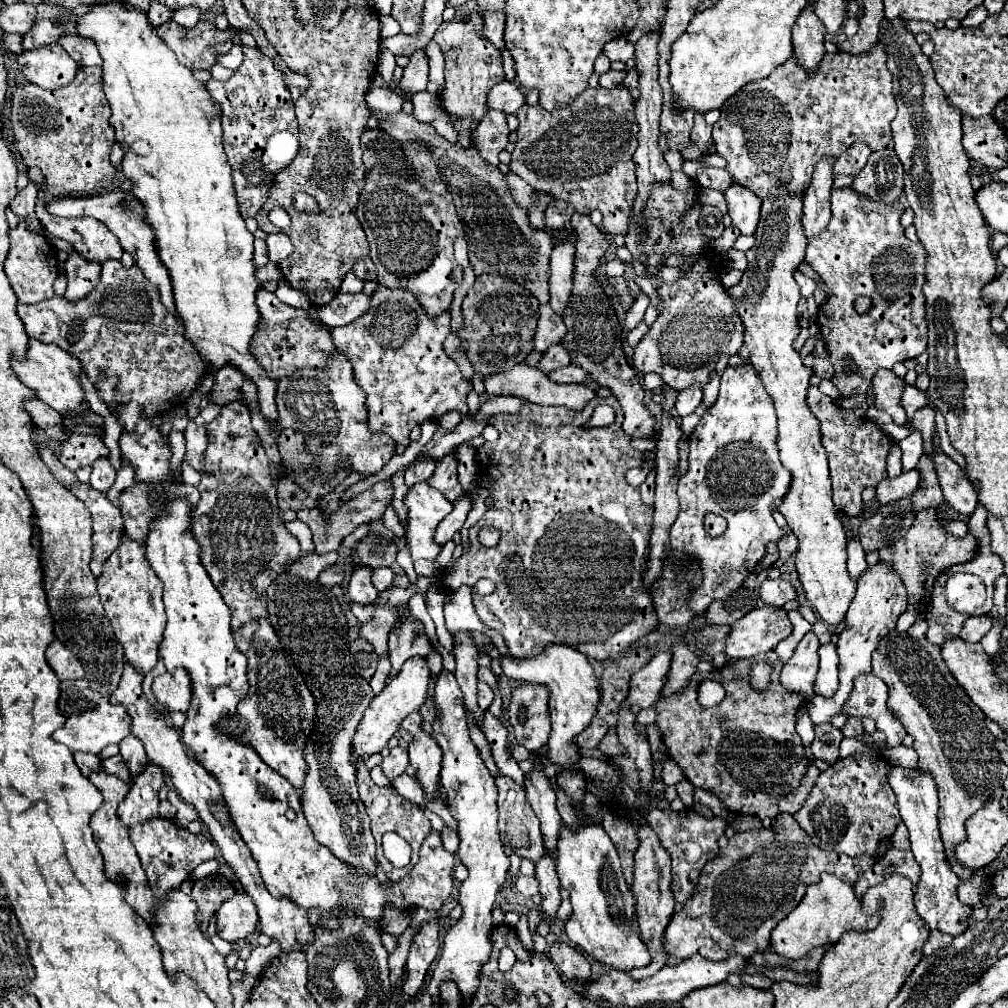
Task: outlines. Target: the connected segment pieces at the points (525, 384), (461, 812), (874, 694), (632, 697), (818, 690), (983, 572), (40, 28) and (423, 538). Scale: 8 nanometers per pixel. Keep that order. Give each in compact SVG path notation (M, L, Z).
M521 362L517 366L513 366L513 370L505 372L505 374L489 374L489 378L485 380L485 390L491 396L517 396L541 406L567 406L573 410L581 410L591 398L595 398L595 390L591 386L585 384L555 384L551 382L545 374L541 374L541 370Z
M446 670L439 673L433 702L433 738L443 750L441 786L447 794L449 812L457 820L457 834L461 840L457 856L469 870L469 878L459 886L459 904L463 906L463 916L445 936L445 946L439 958L439 970L445 970L445 976L457 980L463 998L469 1000L477 992L479 970L491 954L491 910L497 890L505 882L509 870L509 856L505 854L505 846L497 830L497 786L491 772L483 764L477 746L469 736L461 688L457 686L453 673Z
M865 674L855 680L853 692L843 712L847 712L849 716L873 718L877 730L885 732L887 736L887 748L899 746L907 734L905 728L901 726L901 720L887 706L885 682L881 682L881 678L877 678L875 674Z
M669 652L655 654L647 666L643 666L637 674L633 674L629 694L627 694L627 702L631 706L635 704L639 708L653 706L659 698L659 692L661 692L663 684L665 684L669 664L671 664L671 654Z
M821 644L818 654L820 657L819 674L815 678L814 692L817 695L831 697L839 686L838 664L839 656L835 644Z
M987 546L980 548L973 560L960 564L960 566L964 567L965 572L975 574L985 582L987 600L985 600L981 612L977 612L977 614L989 614L989 610L993 606L994 582L1004 572L1003 561Z
M41 2L37 6L33 30L29 30L23 36L23 48L33 50L39 46L57 44L59 38L75 30L75 26L77 26L77 16L73 14L73 10L67 10L65 6Z
M425 480L413 484L403 502L409 510L405 536L411 558L435 560L441 548L433 542L433 534L437 524L451 512L451 502Z

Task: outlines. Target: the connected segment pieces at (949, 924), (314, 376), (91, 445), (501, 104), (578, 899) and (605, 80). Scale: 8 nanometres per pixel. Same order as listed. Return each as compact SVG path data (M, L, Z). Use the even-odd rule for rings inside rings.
M889 764L889 774L887 774L889 786L893 788L897 802L899 802L899 814L909 830L911 836L911 850L915 860L921 866L921 880L915 892L915 908L917 914L927 922L927 926L933 930L947 932L951 936L957 936L965 932L965 926L959 924L963 916L971 912L971 908L957 898L957 884L959 878L953 874L949 860L945 858L945 848L941 842L939 834L939 824L937 824L937 786L933 782L931 774L925 774L921 770L913 768L903 768L903 766L893 766Z
M333 352L333 360L325 370L299 368L293 378L281 378L277 386L277 410L279 418L267 422L273 432L281 432L289 426L297 426L305 438L305 452L313 458L313 466L305 472L311 482L329 482L337 470L359 472L361 480L367 480L381 472L391 460L393 440L383 432L371 432L365 416L365 392L355 384L351 364L339 352ZM343 462L349 462L345 468Z
M73 434L63 446L59 460L69 468L77 470L81 466L91 466L97 458L109 456L109 450L105 448L103 440L93 434Z
M503 80L491 88L487 98L489 110L501 110L505 114L515 114L525 104L525 94L513 82Z
M563 822L555 860L561 888L569 892L573 904L573 914L565 924L569 940L577 944L587 956L611 964L623 972L647 966L651 962L647 946L629 924L633 920L635 898L623 878L617 848L613 840L605 834L603 826L595 822L581 822L577 830L569 830L569 826L565 826Z
M610 69L604 74L600 75L599 78L599 85L603 88L612 88L613 86L617 86L621 84L622 80L626 76L626 71L615 71L613 69Z

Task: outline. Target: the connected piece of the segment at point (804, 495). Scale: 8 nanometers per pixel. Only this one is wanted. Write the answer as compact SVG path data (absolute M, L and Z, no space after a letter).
M767 198L761 206L761 220L755 232L755 246L747 250L747 270L743 272L743 278L737 286L729 288L729 296L735 300L737 314L745 326L745 340L743 346L747 346L751 354L751 364L757 370L767 394L771 396L777 418L779 418L779 458L781 464L791 472L791 486L787 494L783 496L783 502L779 504L779 512L787 518L789 528L799 538L799 550L795 554L795 568L805 592L805 598L811 602L813 610L829 624L839 624L845 618L845 612L855 596L855 582L849 578L845 562L847 562L847 540L841 518L837 518L835 504L831 502L831 478L827 468L827 454L821 444L821 432L819 422L813 416L813 412L807 406L807 390L809 390L809 378L815 374L813 368L803 366L801 354L793 348L793 342L797 340L801 326L797 322L797 302L801 298L799 286L793 278L793 270L803 262L807 238L801 228L801 198L785 198L785 200L771 200Z

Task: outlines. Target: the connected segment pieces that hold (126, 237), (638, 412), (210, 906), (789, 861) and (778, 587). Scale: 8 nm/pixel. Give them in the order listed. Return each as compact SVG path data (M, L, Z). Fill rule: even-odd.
M113 190L113 192L105 192L105 194L95 194L95 196L89 196L89 198L71 198L69 196L69 198L49 202L47 210L55 216L67 216L67 218L93 216L99 222L103 222L119 238L123 250L133 256L135 266L139 266L143 270L145 278L149 278L149 282L153 282L157 286L161 302L177 318L177 310L173 310L173 288L171 288L171 282L169 282L169 270L165 270L165 264L161 264L161 260L157 258L153 228L147 222L141 222L141 218L145 218L145 210L141 210L141 202L137 202L137 198L133 198L131 192Z
M573 214L571 226L577 234L577 260L575 260L575 272L573 272L573 298L565 308L565 324L567 334L563 338L563 346L571 352L571 364L579 366L587 372L589 382L595 386L607 386L615 398L619 400L625 422L623 430L625 434L633 438L647 438L655 440L655 418L643 404L643 384L641 378L633 372L633 368L627 364L621 340L623 332L617 320L617 312L613 308L613 302L603 290L597 286L597 280L593 278L593 270L599 266L605 250L609 248L609 240L605 234L601 234L589 220L587 214Z
M219 874L197 880L193 884L191 898L197 902L197 906L203 914L203 924L207 924L209 918L219 910L221 902L225 902L225 898L231 898L233 894L235 894L235 890L233 890L231 882Z
M783 812L775 820L773 828L735 832L727 848L719 850L701 870L693 896L665 928L663 946L669 956L685 960L689 954L701 954L709 960L721 960L741 954L749 960L757 952L763 954L769 948L771 930L801 902L807 886L821 880L823 872L835 874L853 886L863 872L879 862L877 852L849 858L847 854L821 850L791 814ZM715 886L725 886L725 900L715 892Z
M777 578L777 580L763 580L761 588L759 588L759 596L761 600L767 604L767 606L775 606L775 608L781 608L785 602L797 598L797 592L795 588L783 580L783 578Z

